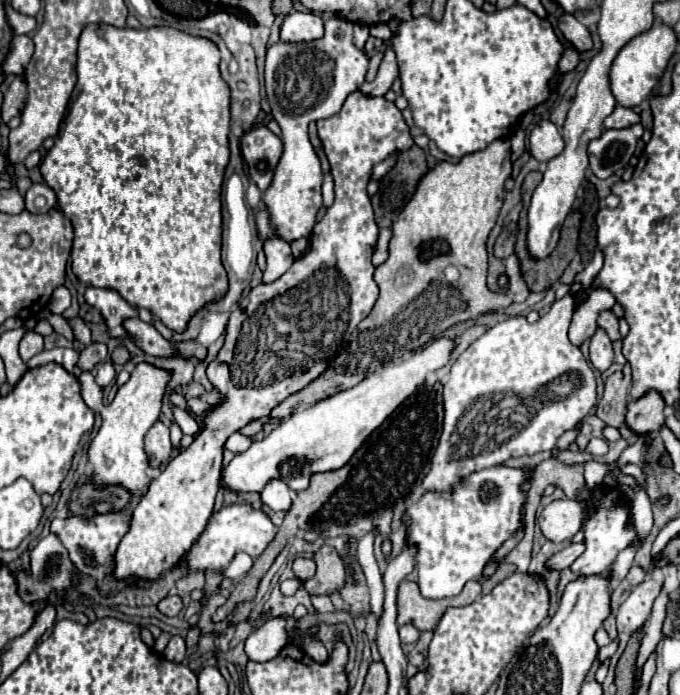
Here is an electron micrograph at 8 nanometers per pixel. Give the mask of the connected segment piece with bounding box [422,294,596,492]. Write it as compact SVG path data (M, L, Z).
M572 294L556 298L550 310L534 324L524 316L512 316L492 326L484 336L472 342L452 364L444 382L444 426L430 472L422 480L424 492L452 490L458 480L490 466L504 464L510 458L532 456L552 450L556 440L574 428L596 404L596 378L580 348L570 344L568 326L576 300Z

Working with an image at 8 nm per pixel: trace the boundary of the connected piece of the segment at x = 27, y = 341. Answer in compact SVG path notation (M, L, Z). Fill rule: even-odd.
M28 332L22 340L20 340L20 354L24 358L24 362L28 362L32 356L40 354L44 350L44 338L36 332ZM24 350L24 354L22 354Z

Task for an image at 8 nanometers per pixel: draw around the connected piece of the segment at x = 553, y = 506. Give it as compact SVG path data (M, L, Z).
M570 498L554 500L550 502L538 522L542 528L542 534L552 542L564 542L570 540L582 526L582 504Z

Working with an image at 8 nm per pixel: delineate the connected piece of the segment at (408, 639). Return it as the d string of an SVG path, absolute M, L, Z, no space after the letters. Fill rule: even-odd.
M412 624L400 626L400 640L402 640L402 644L414 644L418 638L420 638L420 632Z

